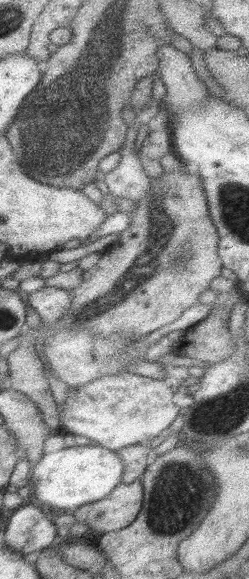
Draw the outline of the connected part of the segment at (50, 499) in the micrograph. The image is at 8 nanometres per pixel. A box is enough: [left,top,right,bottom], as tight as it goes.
[29,446,123,512]

